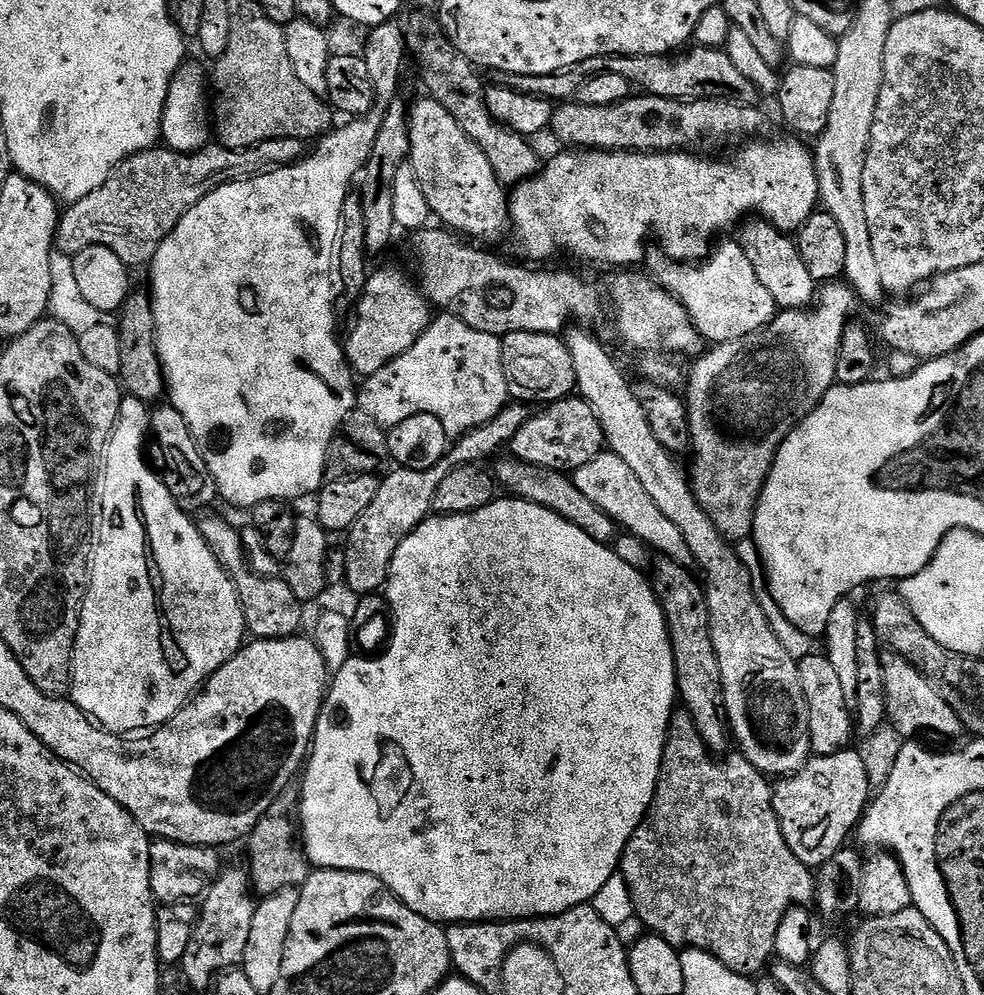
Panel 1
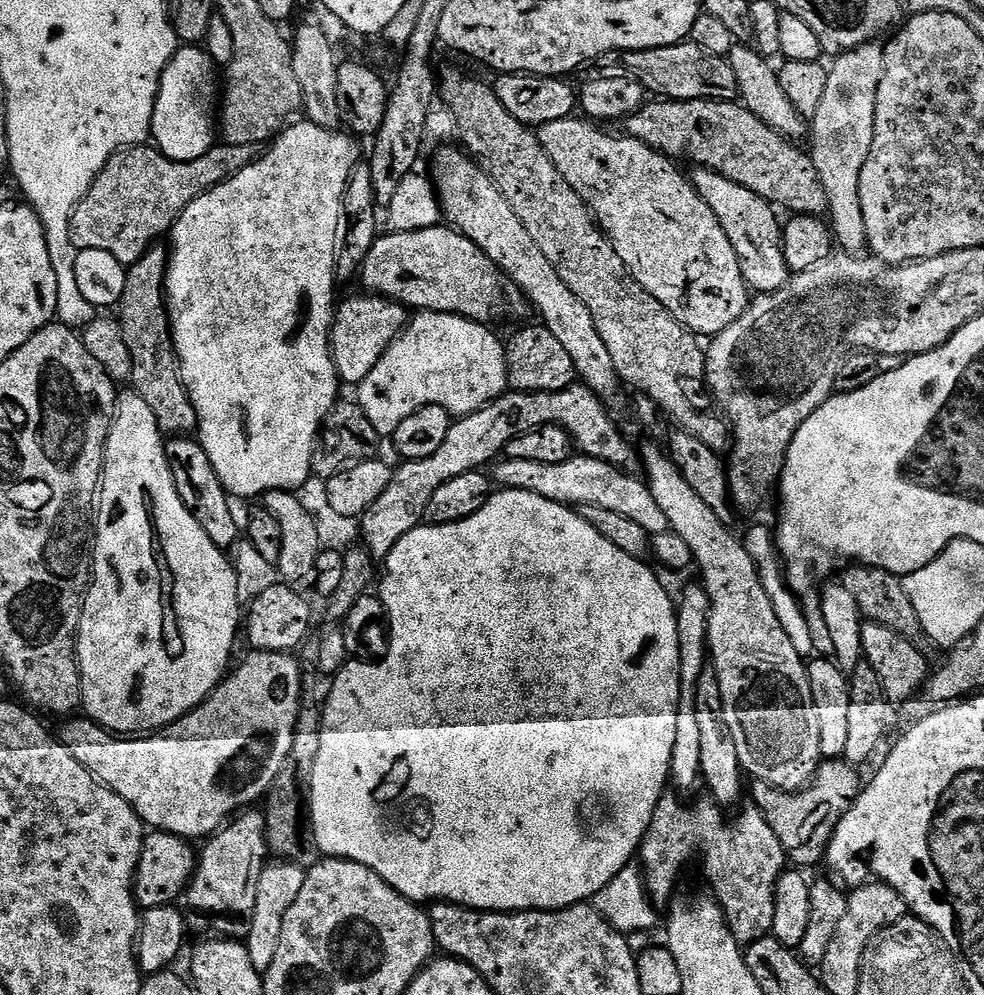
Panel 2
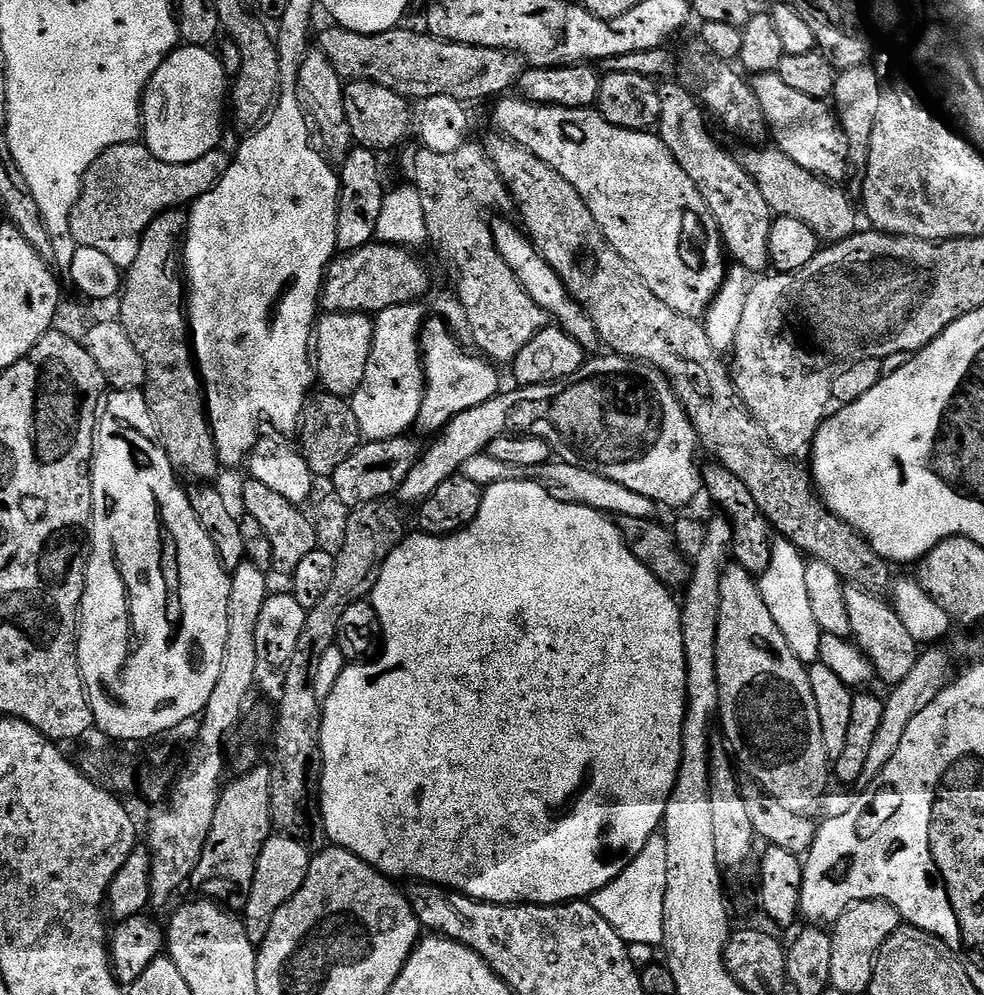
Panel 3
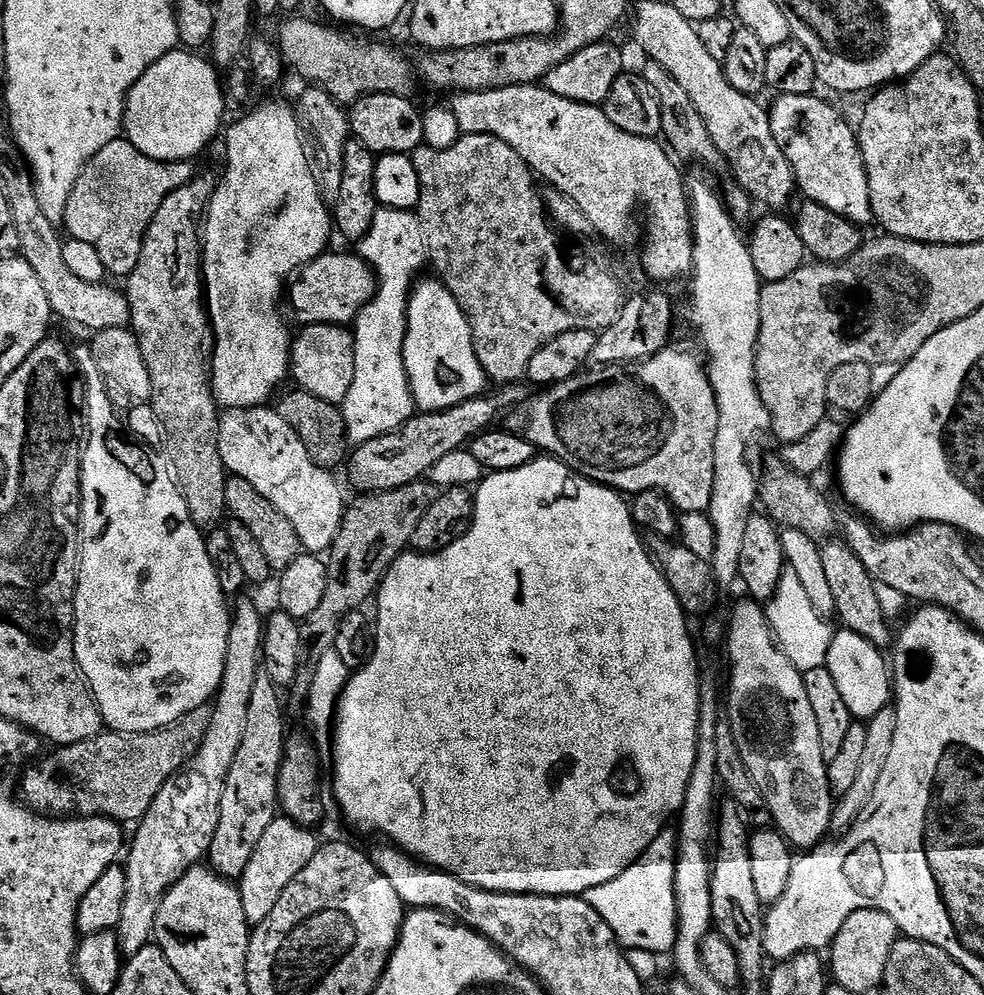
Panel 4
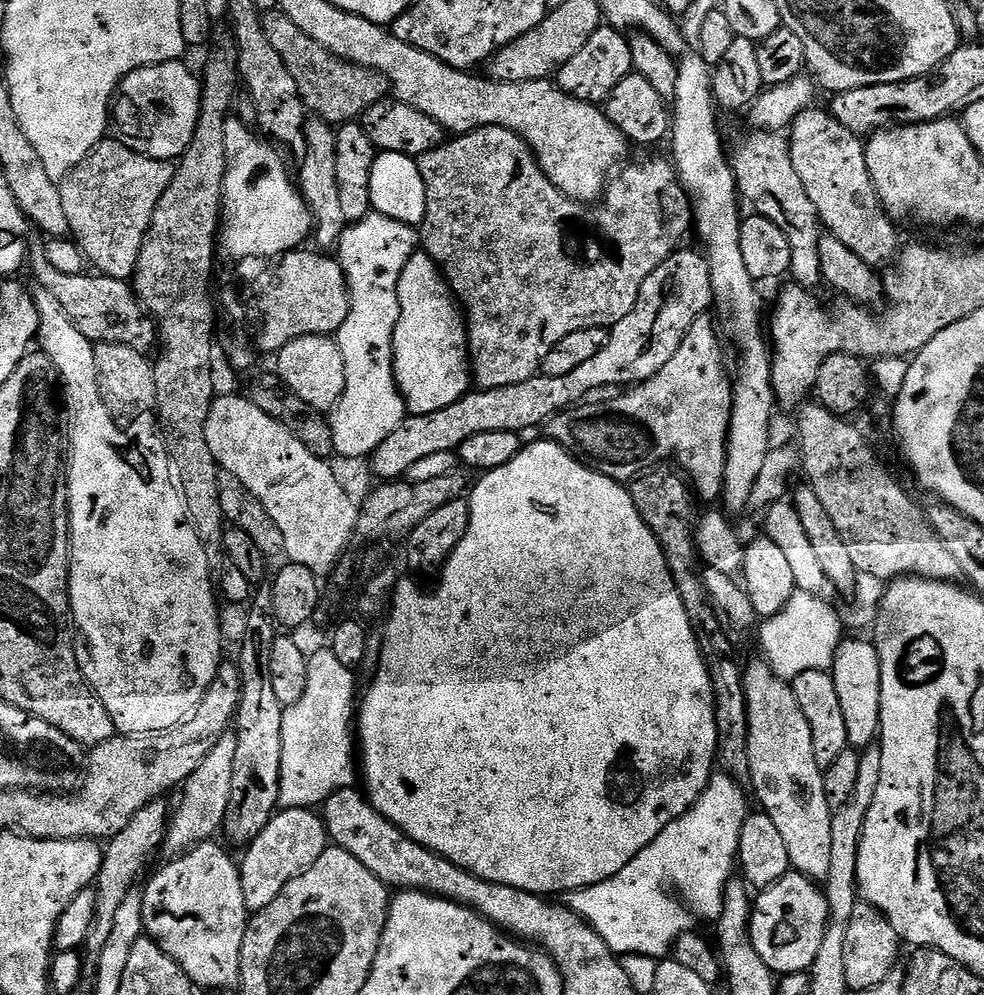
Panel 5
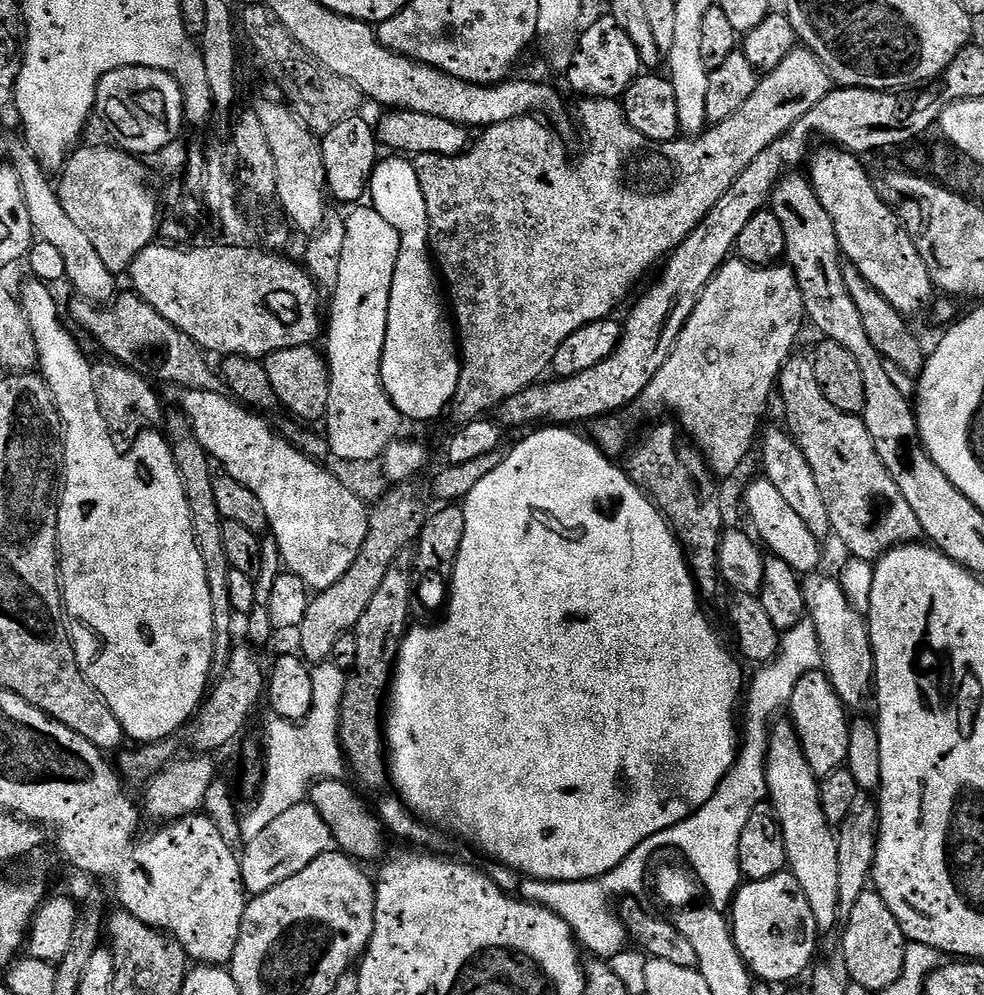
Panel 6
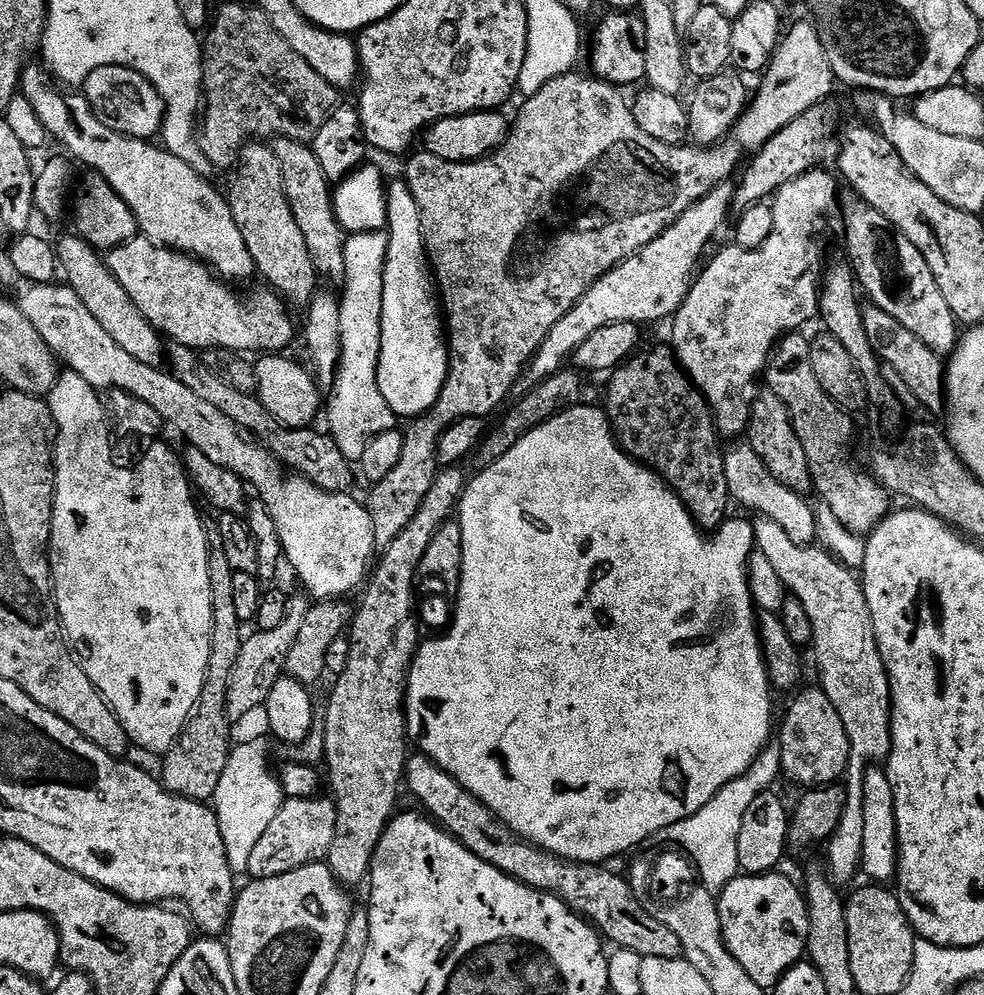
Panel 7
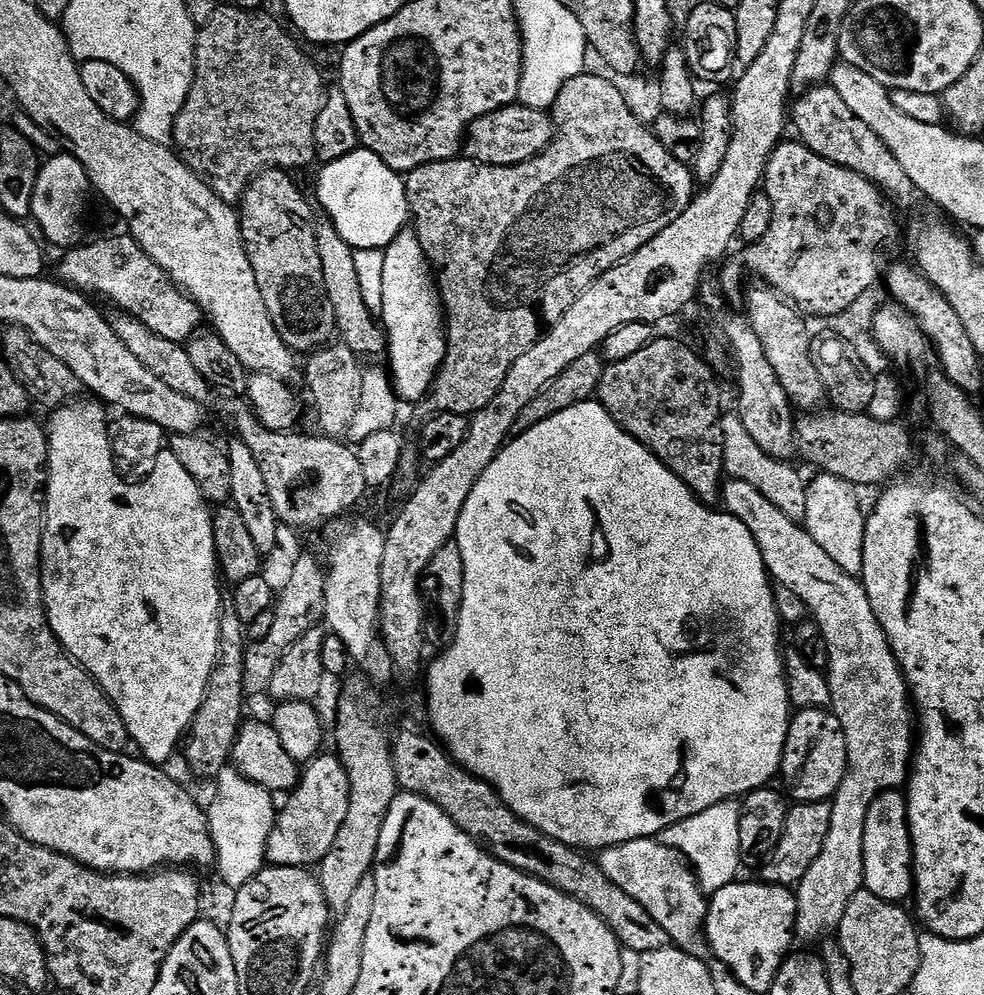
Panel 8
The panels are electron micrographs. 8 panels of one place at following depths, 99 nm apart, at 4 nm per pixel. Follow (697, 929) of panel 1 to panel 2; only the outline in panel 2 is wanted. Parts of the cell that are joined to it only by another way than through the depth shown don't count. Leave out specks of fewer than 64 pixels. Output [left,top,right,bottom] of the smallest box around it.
[638,794,786,946]

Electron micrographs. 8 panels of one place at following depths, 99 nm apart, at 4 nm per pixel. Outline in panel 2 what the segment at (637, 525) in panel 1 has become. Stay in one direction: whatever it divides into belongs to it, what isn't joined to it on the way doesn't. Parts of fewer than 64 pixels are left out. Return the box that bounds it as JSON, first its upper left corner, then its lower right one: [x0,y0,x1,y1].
[490,454,669,536]

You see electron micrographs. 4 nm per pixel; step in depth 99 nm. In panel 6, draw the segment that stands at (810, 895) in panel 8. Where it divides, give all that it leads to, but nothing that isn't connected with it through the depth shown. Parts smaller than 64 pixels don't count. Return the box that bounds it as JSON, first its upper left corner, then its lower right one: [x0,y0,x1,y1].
[803,574,876,710]

